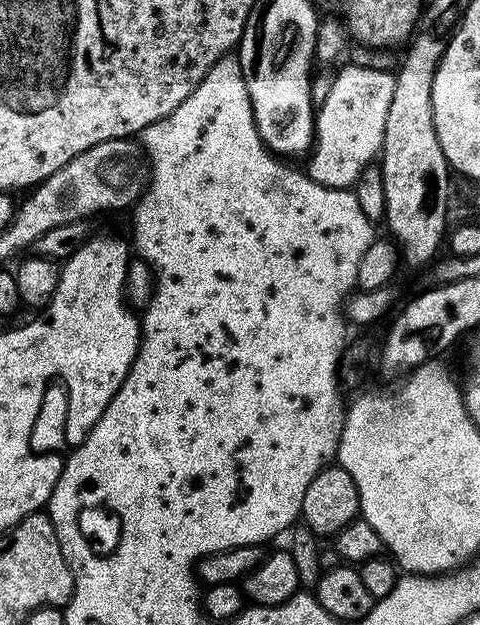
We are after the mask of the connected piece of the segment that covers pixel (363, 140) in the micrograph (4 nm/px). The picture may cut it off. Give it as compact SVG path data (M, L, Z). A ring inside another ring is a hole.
M352 61L334 77L314 116L314 140L305 171L320 186L352 188L365 166L381 152L388 108L395 93L396 74L389 69L363 67Z

